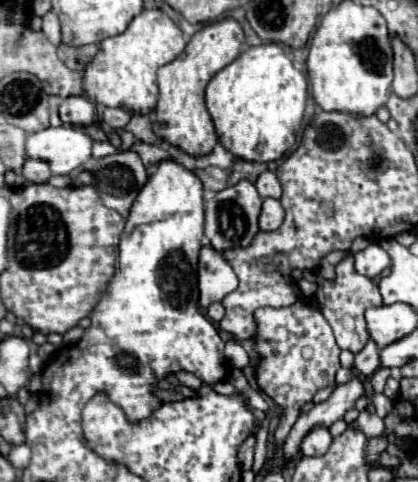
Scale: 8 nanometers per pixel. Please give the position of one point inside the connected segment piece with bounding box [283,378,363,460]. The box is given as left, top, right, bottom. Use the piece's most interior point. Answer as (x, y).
(344, 396)

